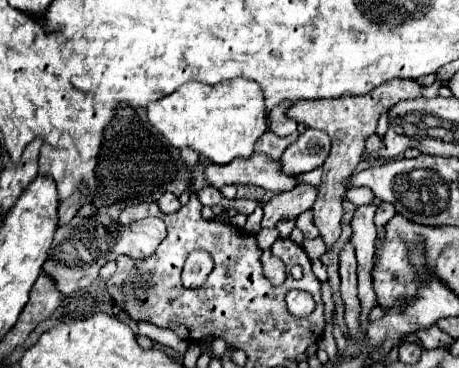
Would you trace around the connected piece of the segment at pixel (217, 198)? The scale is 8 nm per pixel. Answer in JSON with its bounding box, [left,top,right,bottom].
[199,186,231,210]

